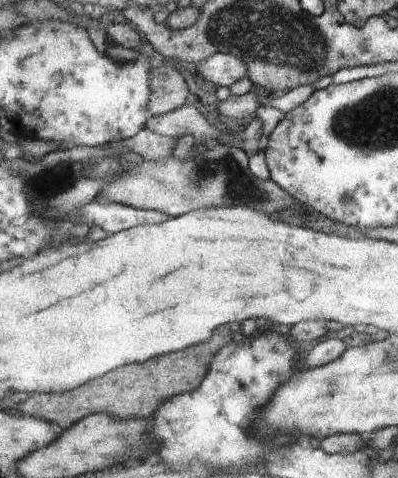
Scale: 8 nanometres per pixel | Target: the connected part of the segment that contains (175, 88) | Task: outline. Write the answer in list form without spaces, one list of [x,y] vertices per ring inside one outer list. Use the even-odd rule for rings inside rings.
[[[155,64],[151,74],[151,112],[156,117],[166,116],[170,111],[186,104],[188,85],[182,74],[174,67]]]

